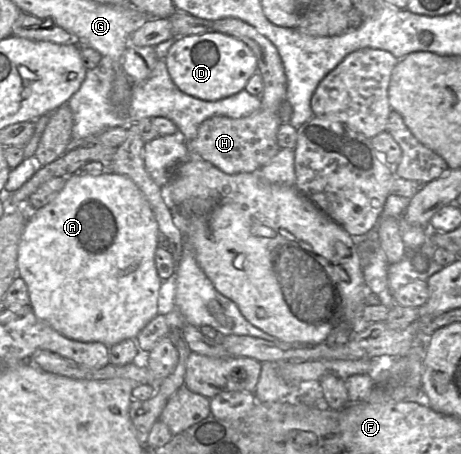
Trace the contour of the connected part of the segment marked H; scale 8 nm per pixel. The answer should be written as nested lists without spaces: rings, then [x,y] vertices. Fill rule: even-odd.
[[[222,18],[212,23],[213,32],[233,36],[243,41],[254,53],[258,71],[264,82],[261,106],[254,113],[242,118],[214,116],[199,127],[196,138],[188,141],[192,155],[199,155],[227,174],[254,172],[269,163],[280,151],[277,132],[282,124],[279,115],[281,104],[286,101],[287,78],[284,65],[275,45],[253,26],[237,18]]]

